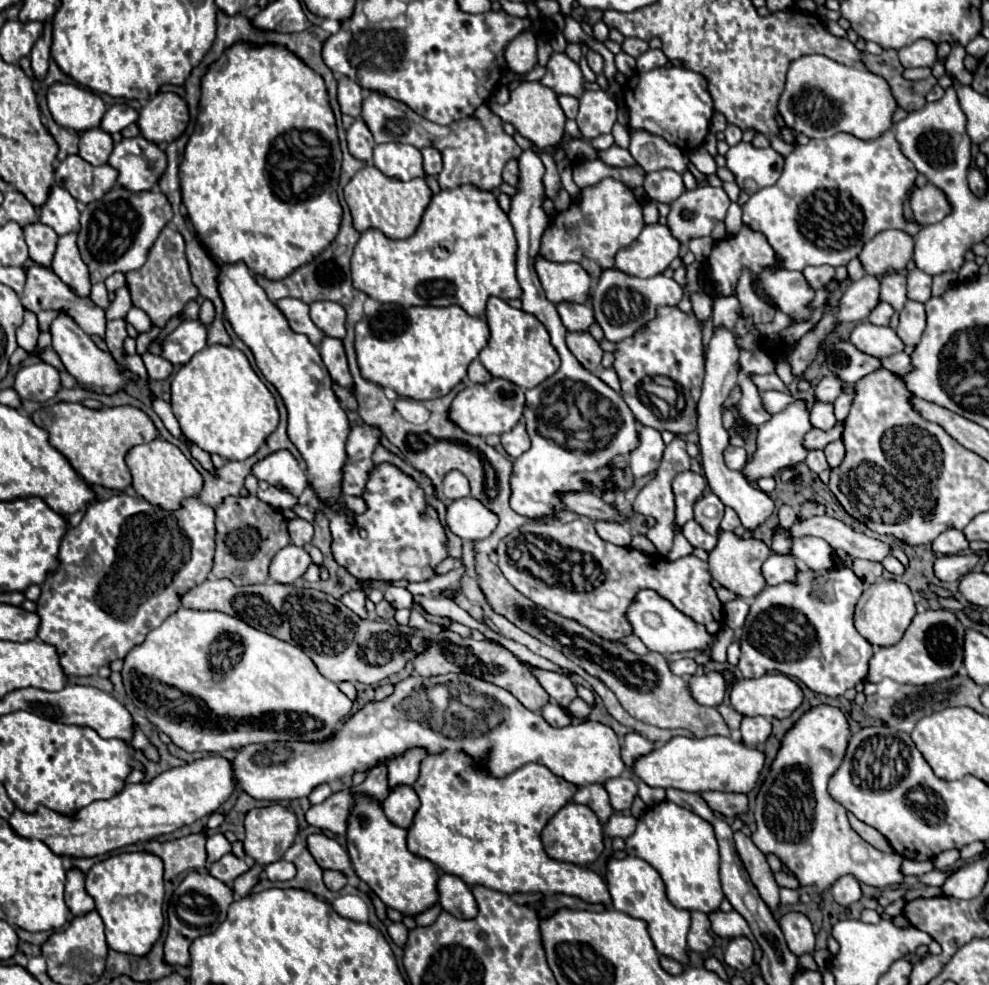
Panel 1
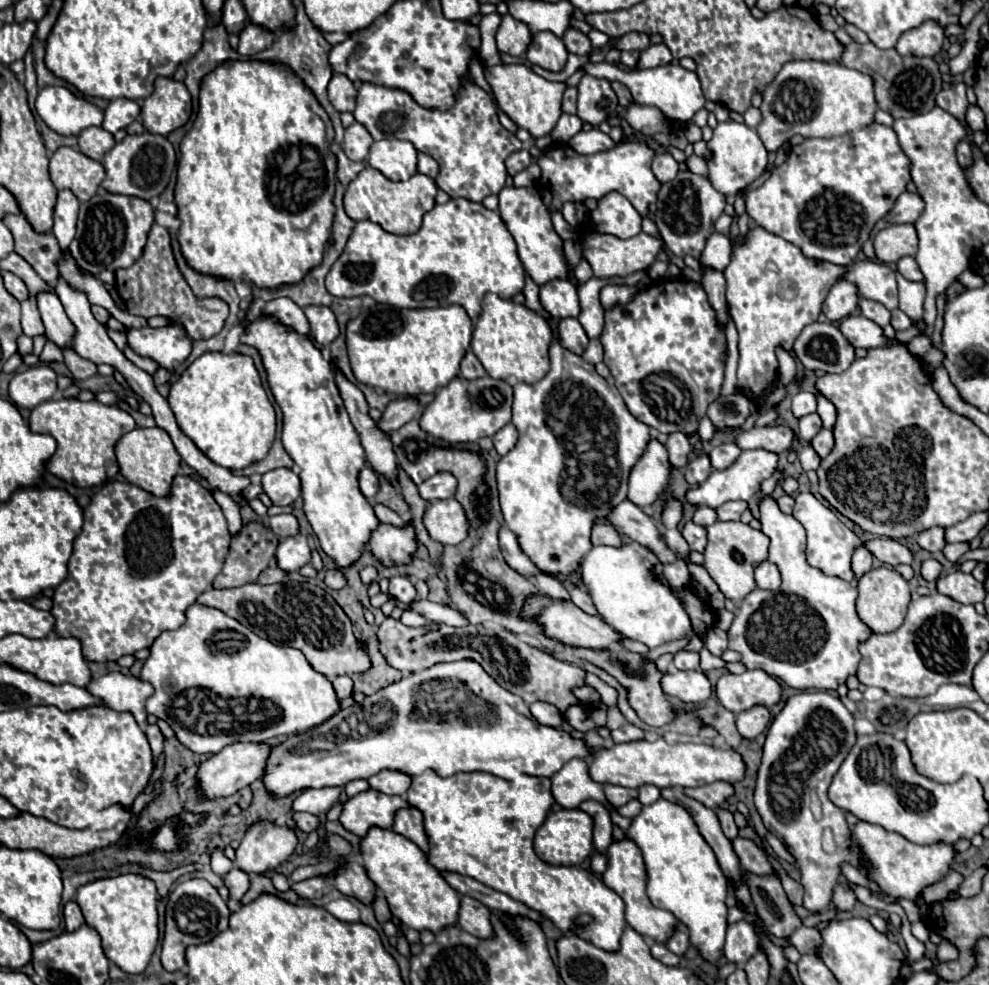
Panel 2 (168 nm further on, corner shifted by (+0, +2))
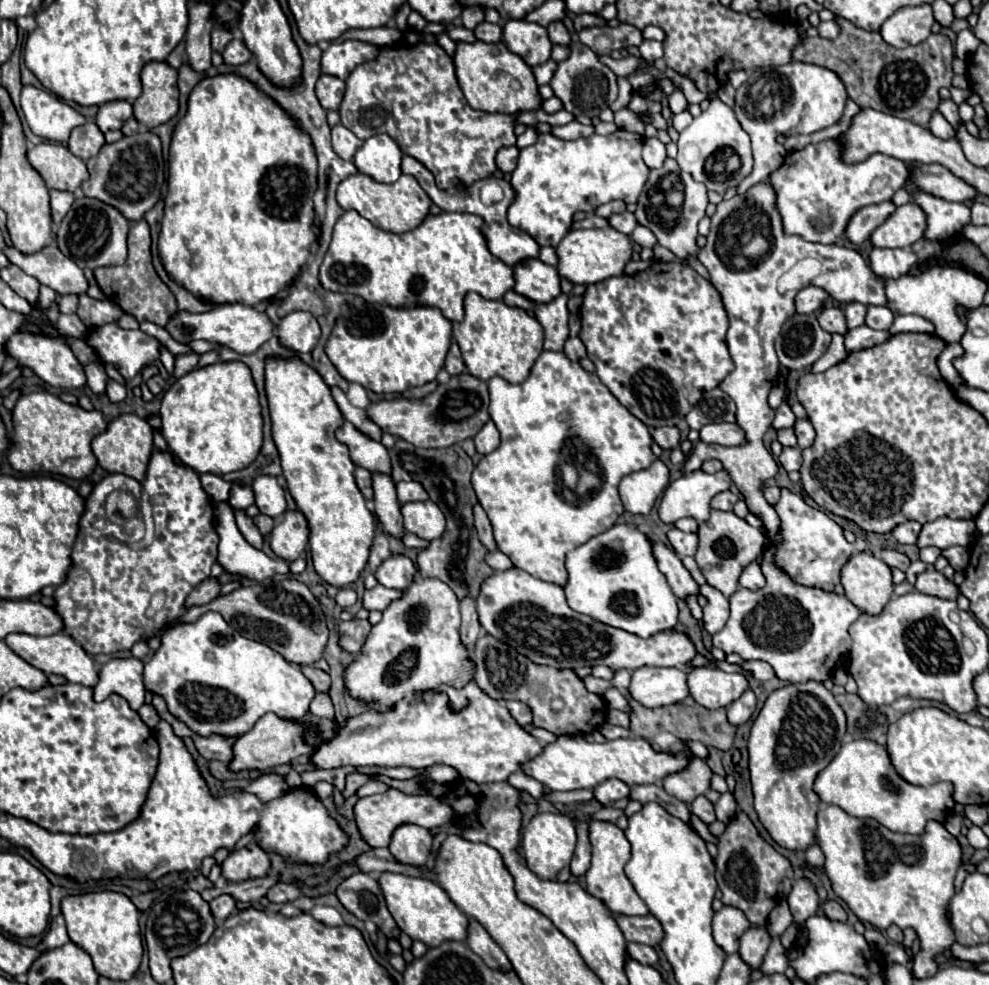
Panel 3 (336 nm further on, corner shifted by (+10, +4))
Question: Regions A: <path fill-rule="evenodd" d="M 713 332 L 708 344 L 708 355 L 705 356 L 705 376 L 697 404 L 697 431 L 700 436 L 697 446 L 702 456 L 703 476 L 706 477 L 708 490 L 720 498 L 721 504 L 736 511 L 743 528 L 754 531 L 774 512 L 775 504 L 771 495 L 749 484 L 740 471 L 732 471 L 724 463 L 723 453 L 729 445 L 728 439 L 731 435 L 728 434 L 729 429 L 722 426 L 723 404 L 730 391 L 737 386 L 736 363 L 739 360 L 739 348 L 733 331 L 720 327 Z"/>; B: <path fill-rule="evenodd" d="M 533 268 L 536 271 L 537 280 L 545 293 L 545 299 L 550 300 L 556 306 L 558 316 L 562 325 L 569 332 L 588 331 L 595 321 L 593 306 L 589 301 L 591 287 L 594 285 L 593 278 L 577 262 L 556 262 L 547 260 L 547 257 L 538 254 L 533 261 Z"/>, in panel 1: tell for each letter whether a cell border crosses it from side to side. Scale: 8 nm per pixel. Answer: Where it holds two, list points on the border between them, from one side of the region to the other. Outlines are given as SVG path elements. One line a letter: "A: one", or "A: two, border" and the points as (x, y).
A: one
B: two, border (589, 302), (580, 303), (566, 300), (559, 301), (555, 305)

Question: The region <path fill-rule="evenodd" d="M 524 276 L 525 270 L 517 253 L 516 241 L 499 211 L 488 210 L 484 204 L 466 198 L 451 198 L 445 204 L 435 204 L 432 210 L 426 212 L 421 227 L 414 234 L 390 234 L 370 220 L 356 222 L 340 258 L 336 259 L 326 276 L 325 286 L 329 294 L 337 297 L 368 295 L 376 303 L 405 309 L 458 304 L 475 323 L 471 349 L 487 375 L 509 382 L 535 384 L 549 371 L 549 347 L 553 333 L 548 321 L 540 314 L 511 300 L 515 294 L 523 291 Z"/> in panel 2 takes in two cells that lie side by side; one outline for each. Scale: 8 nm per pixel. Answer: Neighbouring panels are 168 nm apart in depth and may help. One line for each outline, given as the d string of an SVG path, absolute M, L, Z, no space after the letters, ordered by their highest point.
M451 198L445 204L435 204L424 214L418 232L409 235L390 234L379 224L364 220L356 222L340 258L336 259L326 276L329 294L337 297L371 296L376 303L398 308L420 309L458 304L472 323L481 313L481 303L487 293L512 299L525 287L525 270L517 253L516 241L505 226L499 211L488 210L480 202L466 198Z
M487 293L481 303L480 317L475 321L471 349L490 377L535 384L549 371L552 339L552 329L540 314L511 299Z

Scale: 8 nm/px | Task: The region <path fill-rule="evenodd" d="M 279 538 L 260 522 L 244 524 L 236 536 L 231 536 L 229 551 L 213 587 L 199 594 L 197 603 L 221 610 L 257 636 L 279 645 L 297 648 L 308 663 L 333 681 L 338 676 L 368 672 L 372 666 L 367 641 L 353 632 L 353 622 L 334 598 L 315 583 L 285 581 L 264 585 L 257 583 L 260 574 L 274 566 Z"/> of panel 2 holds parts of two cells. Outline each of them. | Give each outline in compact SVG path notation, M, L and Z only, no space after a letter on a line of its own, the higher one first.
M252 520L244 524L236 536L231 536L229 551L224 559L222 570L213 582L213 588L235 588L248 583L257 583L260 574L271 566L274 566L276 548L279 538L274 532L260 522Z
M285 581L264 585L248 583L235 588L213 588L199 594L197 603L221 610L257 636L279 645L297 648L308 663L333 681L338 676L368 672L372 666L367 641L353 632L353 622L334 598L315 583Z

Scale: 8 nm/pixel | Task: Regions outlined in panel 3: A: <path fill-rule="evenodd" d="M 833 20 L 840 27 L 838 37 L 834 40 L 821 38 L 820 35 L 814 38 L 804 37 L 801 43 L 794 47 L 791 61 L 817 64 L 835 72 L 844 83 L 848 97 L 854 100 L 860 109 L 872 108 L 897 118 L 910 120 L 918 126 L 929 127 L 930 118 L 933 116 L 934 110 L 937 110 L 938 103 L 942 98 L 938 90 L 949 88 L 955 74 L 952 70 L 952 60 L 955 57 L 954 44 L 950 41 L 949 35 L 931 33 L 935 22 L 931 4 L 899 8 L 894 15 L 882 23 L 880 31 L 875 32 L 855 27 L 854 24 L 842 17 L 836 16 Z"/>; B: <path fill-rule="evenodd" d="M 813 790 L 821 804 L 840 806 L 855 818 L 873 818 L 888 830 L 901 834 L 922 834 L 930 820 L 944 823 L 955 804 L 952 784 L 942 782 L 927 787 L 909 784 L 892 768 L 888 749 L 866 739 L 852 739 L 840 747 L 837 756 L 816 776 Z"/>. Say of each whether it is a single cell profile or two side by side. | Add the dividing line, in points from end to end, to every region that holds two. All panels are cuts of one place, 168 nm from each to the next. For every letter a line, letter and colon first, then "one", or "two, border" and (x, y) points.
A: two, border (880, 31), (881, 37), (896, 47), (918, 43), (930, 32)
B: one

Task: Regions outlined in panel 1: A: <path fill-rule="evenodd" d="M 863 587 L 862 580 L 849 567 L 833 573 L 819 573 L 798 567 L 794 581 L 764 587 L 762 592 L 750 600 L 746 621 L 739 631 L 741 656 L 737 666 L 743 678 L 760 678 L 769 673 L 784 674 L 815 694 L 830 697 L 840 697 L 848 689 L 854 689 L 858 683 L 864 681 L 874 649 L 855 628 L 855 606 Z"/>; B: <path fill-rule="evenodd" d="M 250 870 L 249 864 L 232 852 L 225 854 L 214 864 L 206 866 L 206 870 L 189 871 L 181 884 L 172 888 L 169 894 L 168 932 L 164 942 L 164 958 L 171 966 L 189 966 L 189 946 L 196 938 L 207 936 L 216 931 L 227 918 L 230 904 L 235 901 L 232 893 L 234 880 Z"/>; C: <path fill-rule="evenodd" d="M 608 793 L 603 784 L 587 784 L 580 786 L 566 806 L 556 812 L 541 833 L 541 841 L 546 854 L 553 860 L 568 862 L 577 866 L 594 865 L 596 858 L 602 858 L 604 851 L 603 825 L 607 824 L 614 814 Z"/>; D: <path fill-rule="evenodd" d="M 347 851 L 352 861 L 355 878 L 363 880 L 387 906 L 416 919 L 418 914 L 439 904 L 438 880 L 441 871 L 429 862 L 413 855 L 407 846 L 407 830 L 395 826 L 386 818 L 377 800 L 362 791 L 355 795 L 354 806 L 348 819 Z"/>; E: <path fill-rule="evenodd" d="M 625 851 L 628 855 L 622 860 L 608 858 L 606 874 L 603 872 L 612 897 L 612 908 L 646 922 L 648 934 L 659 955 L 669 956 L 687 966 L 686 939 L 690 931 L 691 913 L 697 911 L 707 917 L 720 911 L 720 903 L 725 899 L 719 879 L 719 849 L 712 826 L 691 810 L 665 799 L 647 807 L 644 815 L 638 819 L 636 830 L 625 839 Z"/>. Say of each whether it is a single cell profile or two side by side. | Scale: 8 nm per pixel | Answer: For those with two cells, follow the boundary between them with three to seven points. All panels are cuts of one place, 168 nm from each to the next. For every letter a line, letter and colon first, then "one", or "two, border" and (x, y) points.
A: one
B: two, border (206, 870), (218, 879), (230, 886)
C: two, border (572, 801), (587, 805), (595, 813), (595, 816), (602, 825)
D: one
E: two, border (628, 855), (647, 861), (661, 878), (667, 899), (675, 907), (690, 913)

